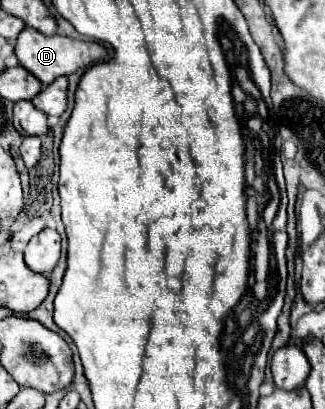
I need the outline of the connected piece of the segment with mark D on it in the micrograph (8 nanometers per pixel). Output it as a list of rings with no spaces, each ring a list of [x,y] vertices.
[[[24,28],[16,42],[16,56],[20,64],[32,72],[42,84],[52,84],[58,76],[70,76],[76,70],[86,70],[98,60],[106,60],[108,50],[98,42],[82,42],[66,36],[44,36],[34,28]]]

